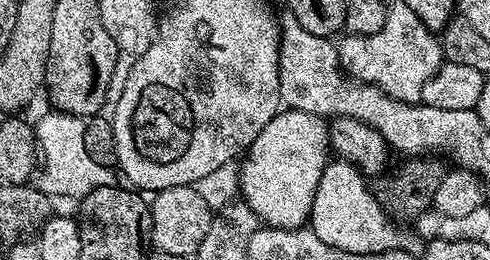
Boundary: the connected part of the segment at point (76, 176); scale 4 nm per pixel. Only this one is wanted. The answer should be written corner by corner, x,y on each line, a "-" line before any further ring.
50,111
41,116
34,124
36,144
41,156
39,170
33,179
33,185
48,197
74,197
80,199
93,189
113,186
117,183
117,173
113,167
103,167
93,163
85,148
86,120
70,113

